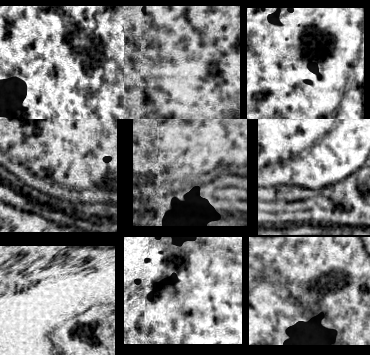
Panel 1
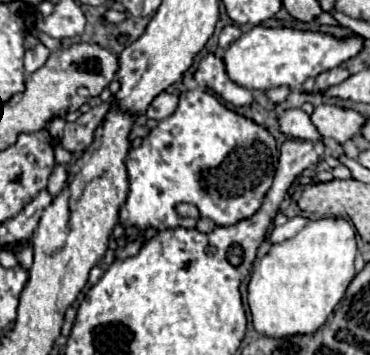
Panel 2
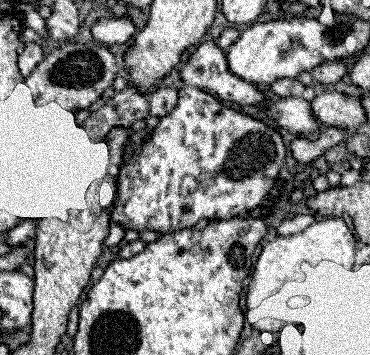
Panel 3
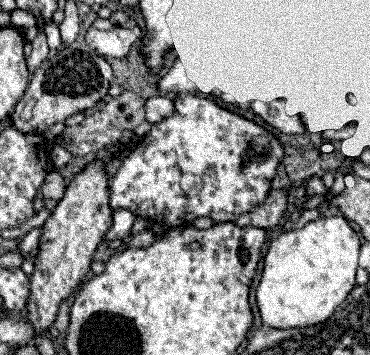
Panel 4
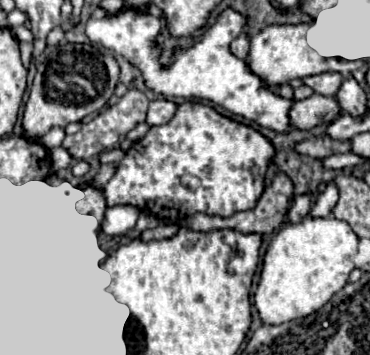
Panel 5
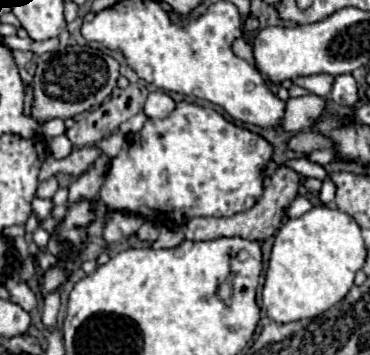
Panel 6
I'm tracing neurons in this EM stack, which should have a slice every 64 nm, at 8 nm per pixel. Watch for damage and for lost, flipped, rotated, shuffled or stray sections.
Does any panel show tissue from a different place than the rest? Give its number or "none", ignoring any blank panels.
1

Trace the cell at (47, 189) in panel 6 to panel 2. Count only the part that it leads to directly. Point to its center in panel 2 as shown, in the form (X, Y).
(58, 180)

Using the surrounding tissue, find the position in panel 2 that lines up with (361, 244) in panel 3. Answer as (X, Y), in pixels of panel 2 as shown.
(365, 240)

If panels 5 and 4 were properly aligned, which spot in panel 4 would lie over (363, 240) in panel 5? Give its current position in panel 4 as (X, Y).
(367, 240)

